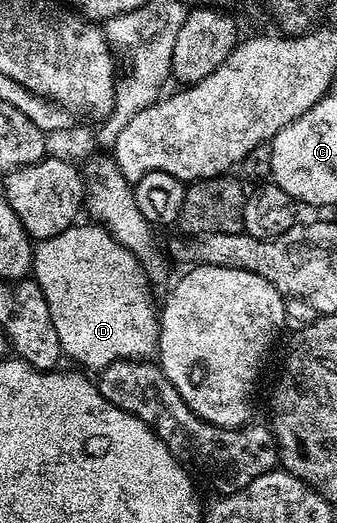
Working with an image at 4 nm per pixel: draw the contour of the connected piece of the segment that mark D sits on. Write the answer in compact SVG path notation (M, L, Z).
M76 223L71 225L59 235L51 236L45 241L38 242L32 250L32 276L33 279L41 287L42 294L45 295L46 302L49 306L49 313L52 316L53 327L57 330L58 338L61 339L64 354L69 358L73 357L81 364L101 371L108 366L109 363L121 360L146 360L150 358L157 350L159 344L159 309L157 301L153 297L153 283L147 274L146 269L140 263L136 256L133 255L125 246L120 244L118 240L107 229L104 229L97 223L91 225L82 225Z

